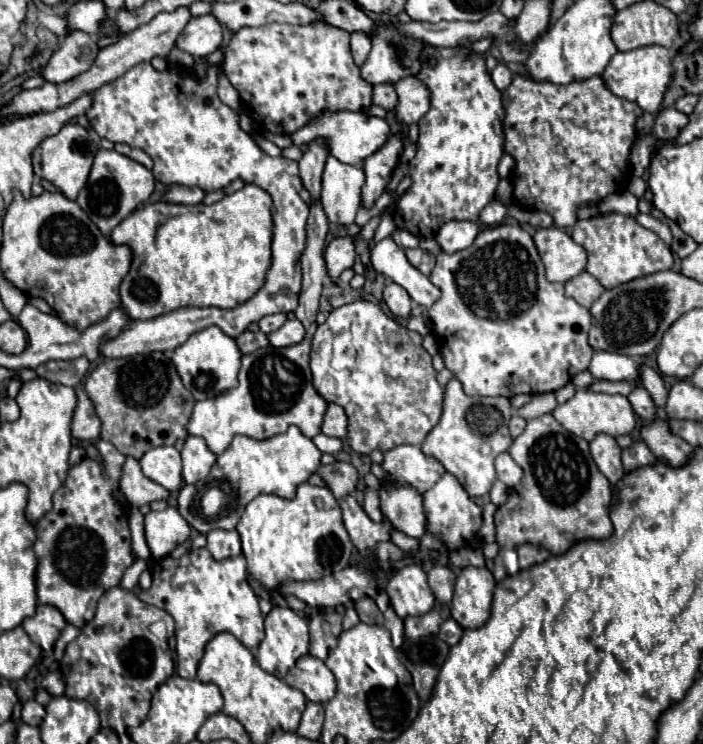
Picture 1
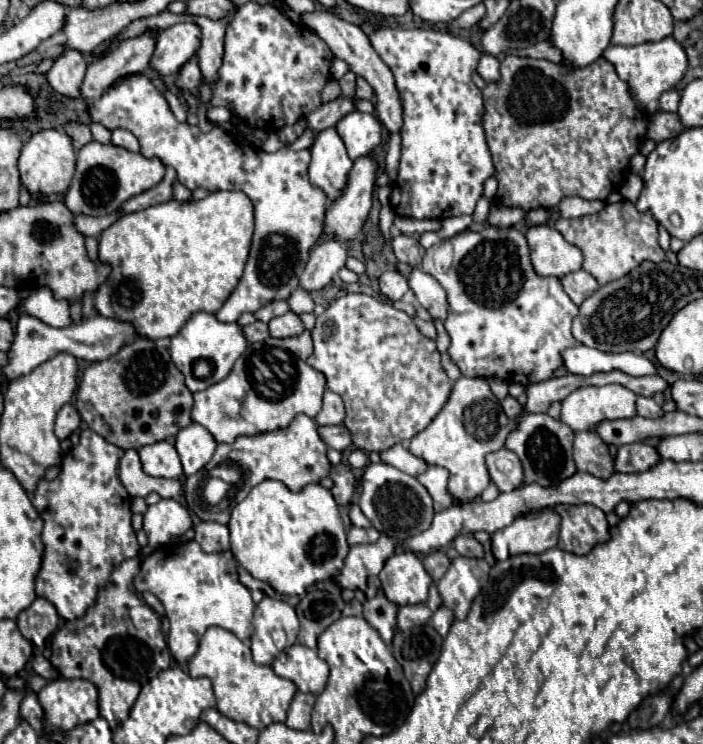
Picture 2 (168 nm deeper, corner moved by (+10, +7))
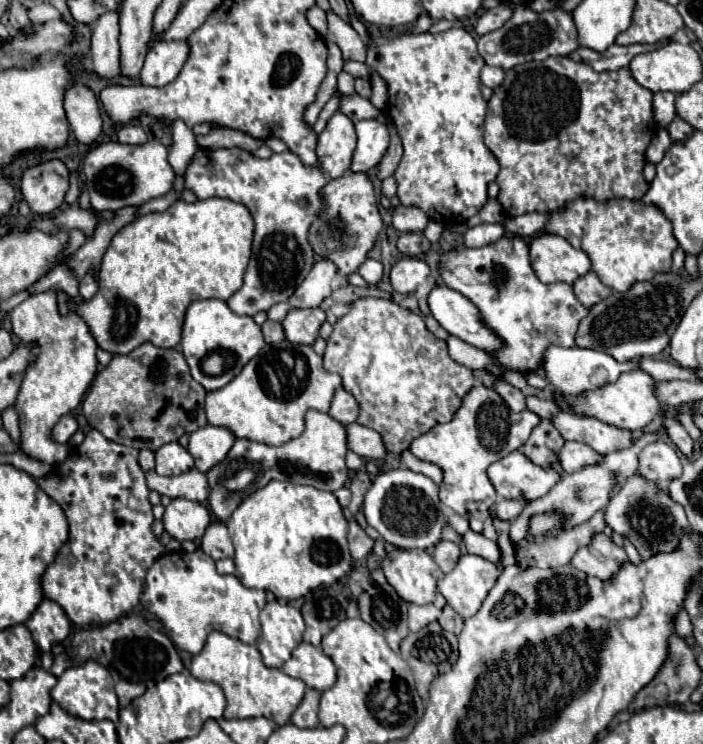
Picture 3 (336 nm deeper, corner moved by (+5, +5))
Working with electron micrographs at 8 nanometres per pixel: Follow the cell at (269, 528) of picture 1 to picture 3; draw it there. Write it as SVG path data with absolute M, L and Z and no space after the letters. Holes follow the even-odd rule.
M269 481L233 511L227 529L235 545L235 567L245 587L275 593L281 599L305 597L319 585L333 585L353 569L347 547L349 523L331 491L289 481Z

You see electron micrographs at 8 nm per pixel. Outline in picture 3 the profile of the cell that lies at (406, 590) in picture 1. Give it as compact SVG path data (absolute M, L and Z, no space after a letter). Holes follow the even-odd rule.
M389 547L381 569L403 601L415 605L427 605L435 601L437 581L443 577L443 573L427 551Z

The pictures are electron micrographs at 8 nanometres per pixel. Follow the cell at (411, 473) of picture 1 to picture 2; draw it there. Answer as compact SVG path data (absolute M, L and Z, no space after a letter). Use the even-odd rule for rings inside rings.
M394 445L394 447L386 449L386 451L382 451L380 457L382 457L384 463L388 463L388 465L392 465L392 467L408 473L408 475L414 475L414 477L420 475L420 473L424 473L426 467L428 467L420 457L414 457L414 455L412 455L406 447L402 447L402 445Z

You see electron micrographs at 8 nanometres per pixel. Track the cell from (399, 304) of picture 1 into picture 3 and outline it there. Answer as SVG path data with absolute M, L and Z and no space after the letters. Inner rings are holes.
M403 257L391 269L391 287L401 295L409 295L417 285L425 283L429 275L429 267L423 259Z

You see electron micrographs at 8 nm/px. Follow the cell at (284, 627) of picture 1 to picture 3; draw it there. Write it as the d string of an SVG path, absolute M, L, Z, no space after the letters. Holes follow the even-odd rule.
M271 601L261 611L261 637L257 639L257 649L263 655L265 663L265 641L271 653L277 655L279 663L285 663L291 657L291 651L301 643L305 623L301 611L279 601Z

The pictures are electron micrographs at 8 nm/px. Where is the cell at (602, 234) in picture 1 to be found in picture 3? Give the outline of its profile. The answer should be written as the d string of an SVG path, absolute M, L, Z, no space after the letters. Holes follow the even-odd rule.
M575 199L563 207L563 211L555 211L549 217L549 223L545 231L561 235L567 239L573 247L581 249L589 255L593 263L593 271L597 277L613 291L627 291L633 283L651 279L655 273L669 271L671 269L671 255L677 247L677 239L673 237L673 225L657 207L645 207L631 199L611 199L607 203L599 203L593 199Z

